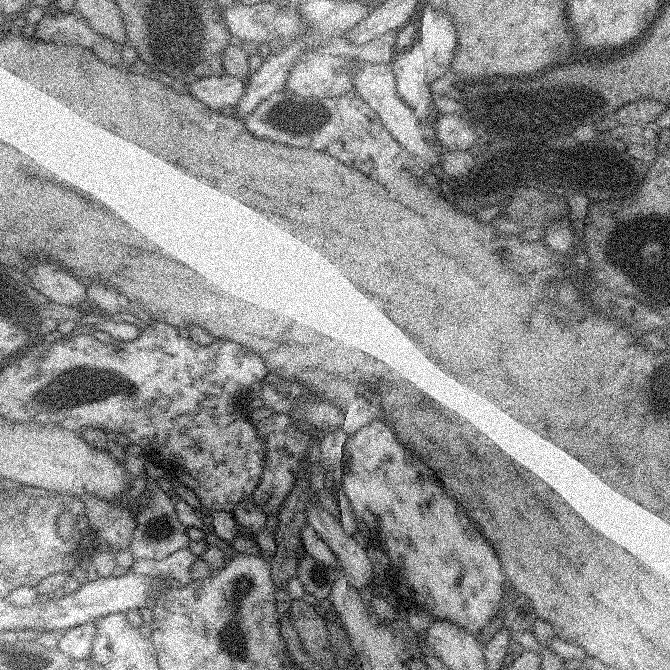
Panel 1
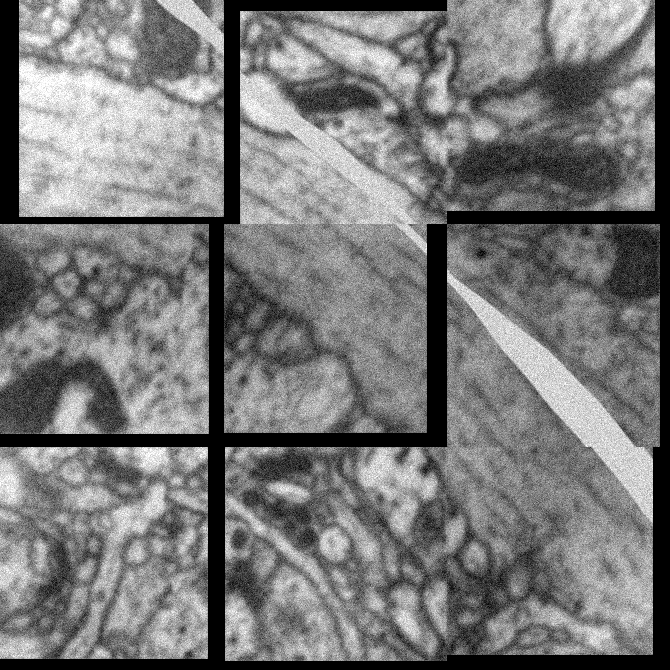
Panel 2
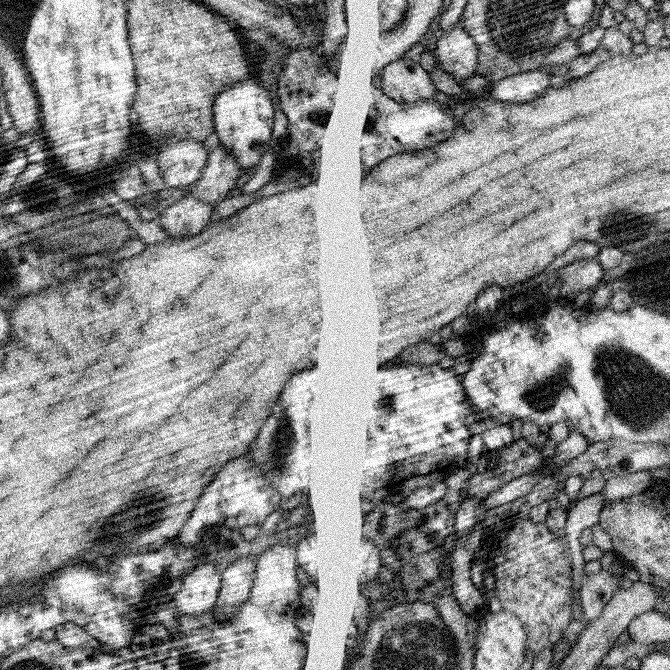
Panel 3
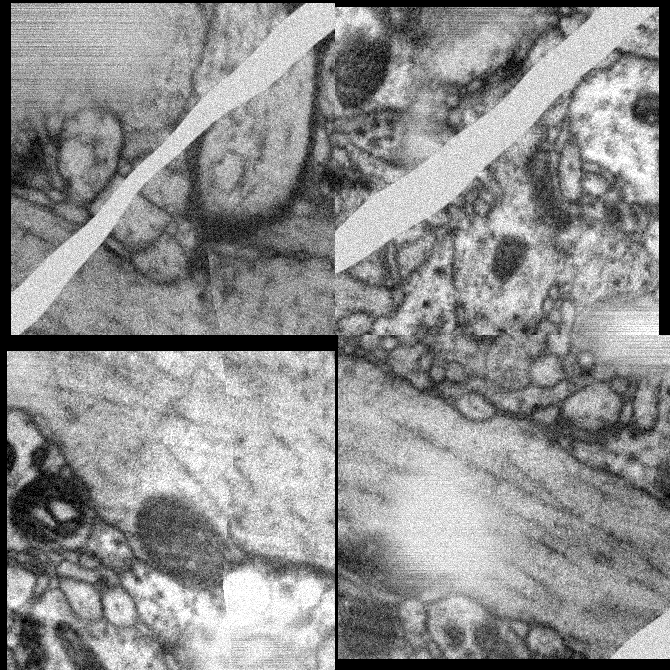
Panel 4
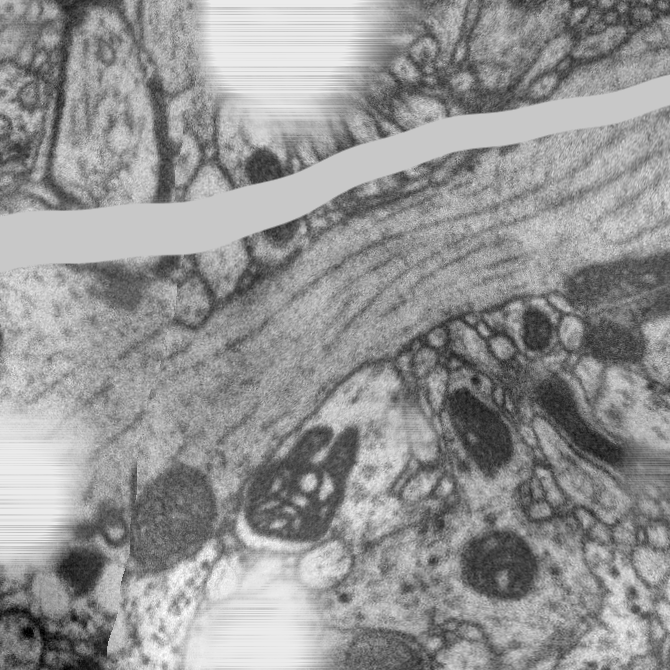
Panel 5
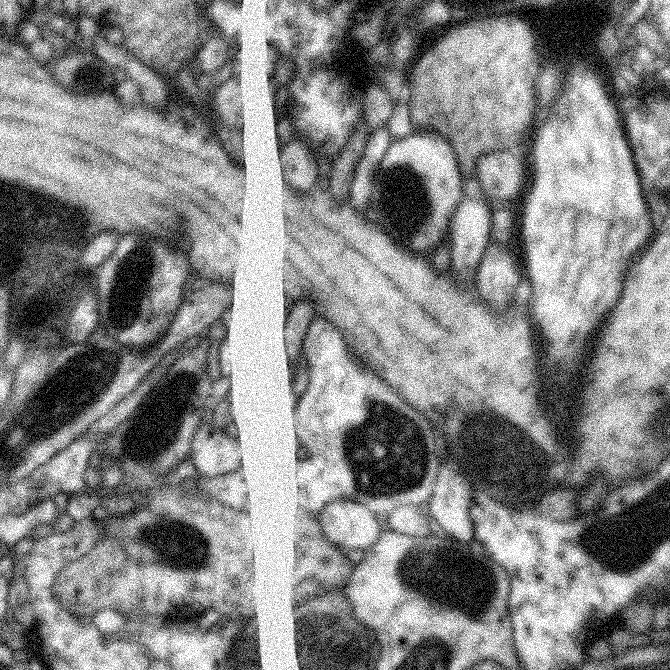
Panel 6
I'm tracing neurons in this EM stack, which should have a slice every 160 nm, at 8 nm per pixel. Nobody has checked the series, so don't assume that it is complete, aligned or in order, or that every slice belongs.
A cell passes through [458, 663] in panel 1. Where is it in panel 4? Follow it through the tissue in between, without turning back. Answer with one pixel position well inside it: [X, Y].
[118, 606]

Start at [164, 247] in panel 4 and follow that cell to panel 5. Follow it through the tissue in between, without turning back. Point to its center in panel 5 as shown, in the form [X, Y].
[189, 301]

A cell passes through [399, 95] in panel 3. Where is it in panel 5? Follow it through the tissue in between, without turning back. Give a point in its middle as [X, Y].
[422, 117]

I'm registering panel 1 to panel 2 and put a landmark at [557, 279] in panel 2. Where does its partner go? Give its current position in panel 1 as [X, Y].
[605, 276]

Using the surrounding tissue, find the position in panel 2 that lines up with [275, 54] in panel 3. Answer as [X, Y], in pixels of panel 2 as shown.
[417, 38]

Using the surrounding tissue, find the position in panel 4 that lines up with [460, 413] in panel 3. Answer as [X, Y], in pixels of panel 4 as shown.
[575, 115]

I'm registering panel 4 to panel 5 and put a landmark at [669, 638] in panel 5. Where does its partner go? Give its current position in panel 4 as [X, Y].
[379, 318]

